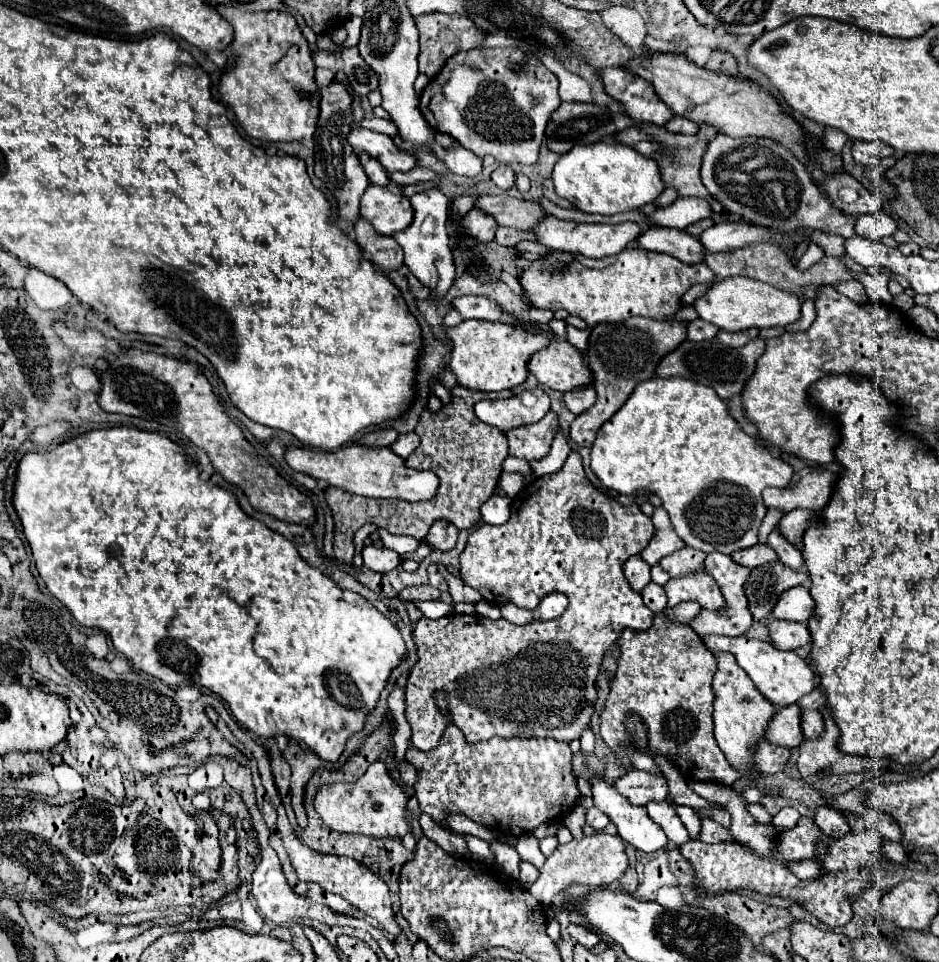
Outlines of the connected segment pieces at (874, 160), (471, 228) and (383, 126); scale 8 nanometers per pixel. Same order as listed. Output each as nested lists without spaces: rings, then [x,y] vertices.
[[[855,141],[851,147],[853,159],[857,165],[861,167],[875,167],[883,157],[893,155],[893,149],[889,145],[885,145],[883,141]]]
[[[469,211],[461,223],[461,229],[465,229],[465,237],[473,237],[473,241],[491,241],[495,235],[495,219],[481,213],[481,211]]]
[[[365,117],[365,119],[361,121],[361,127],[371,129],[371,131],[377,131],[377,133],[385,133],[385,135],[389,135],[389,137],[395,137],[395,135],[397,135],[397,127],[395,127],[393,121],[389,121],[389,119]]]

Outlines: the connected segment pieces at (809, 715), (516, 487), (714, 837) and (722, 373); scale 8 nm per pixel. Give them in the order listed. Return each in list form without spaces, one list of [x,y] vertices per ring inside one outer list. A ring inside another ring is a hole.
[[[805,709],[801,717],[801,727],[803,727],[803,735],[807,741],[811,741],[813,737],[821,737],[821,729],[825,729],[821,713]]]
[[[501,473],[499,478],[498,487],[509,497],[516,497],[524,487],[523,478],[518,477],[517,474]],[[516,479],[518,481],[516,481]],[[518,482],[518,483],[516,483]]]
[[[703,817],[701,819],[701,835],[699,835],[699,839],[703,841],[703,843],[721,843],[721,841],[733,841],[733,837],[731,837],[731,833],[729,833],[729,829],[725,829],[725,827],[721,827],[717,821],[713,821],[711,817]]]
[[[761,337],[749,341],[747,345],[739,347],[739,349],[729,349],[729,347],[723,347],[721,343],[717,343],[715,339],[713,341],[699,341],[699,343],[693,343],[693,341],[683,341],[677,349],[673,349],[671,353],[667,353],[657,369],[655,369],[655,375],[657,377],[685,377],[685,379],[691,379],[691,381],[697,381],[697,383],[703,383],[703,385],[709,385],[715,389],[715,393],[721,397],[721,399],[729,399],[733,395],[739,395],[743,385],[747,383],[747,379],[753,375],[755,371],[755,363],[757,359],[765,353],[765,341]]]

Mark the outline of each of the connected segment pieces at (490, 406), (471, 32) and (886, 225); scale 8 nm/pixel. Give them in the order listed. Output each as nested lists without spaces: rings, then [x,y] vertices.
[[[541,389],[525,391],[501,401],[479,401],[475,413],[483,423],[489,423],[501,431],[509,431],[521,425],[537,423],[549,411],[549,397]]]
[[[425,13],[425,15],[415,17],[415,25],[417,25],[417,31],[419,31],[419,45],[421,45],[419,71],[429,75],[429,77],[435,77],[441,71],[441,65],[451,55],[455,55],[459,51],[469,51],[469,49],[477,47],[479,41],[485,39],[485,33],[479,27],[475,27],[473,21],[467,15],[459,15],[459,13],[453,13],[453,15]]]
[[[873,213],[873,215],[859,215],[855,221],[855,231],[863,237],[871,237],[875,241],[881,241],[883,237],[889,237],[897,231],[897,223],[887,213]]]

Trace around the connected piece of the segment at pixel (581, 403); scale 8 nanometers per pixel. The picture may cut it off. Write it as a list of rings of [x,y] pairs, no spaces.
[[[591,385],[587,387],[577,387],[573,391],[567,391],[565,393],[565,405],[575,413],[575,415],[581,415],[585,409],[589,409],[597,399],[597,393]]]

